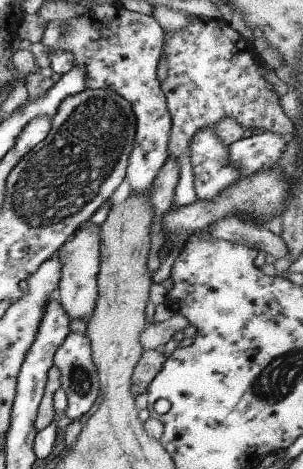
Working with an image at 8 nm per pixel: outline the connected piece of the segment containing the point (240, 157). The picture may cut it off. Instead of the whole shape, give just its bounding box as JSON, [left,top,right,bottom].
[227,132,287,173]

